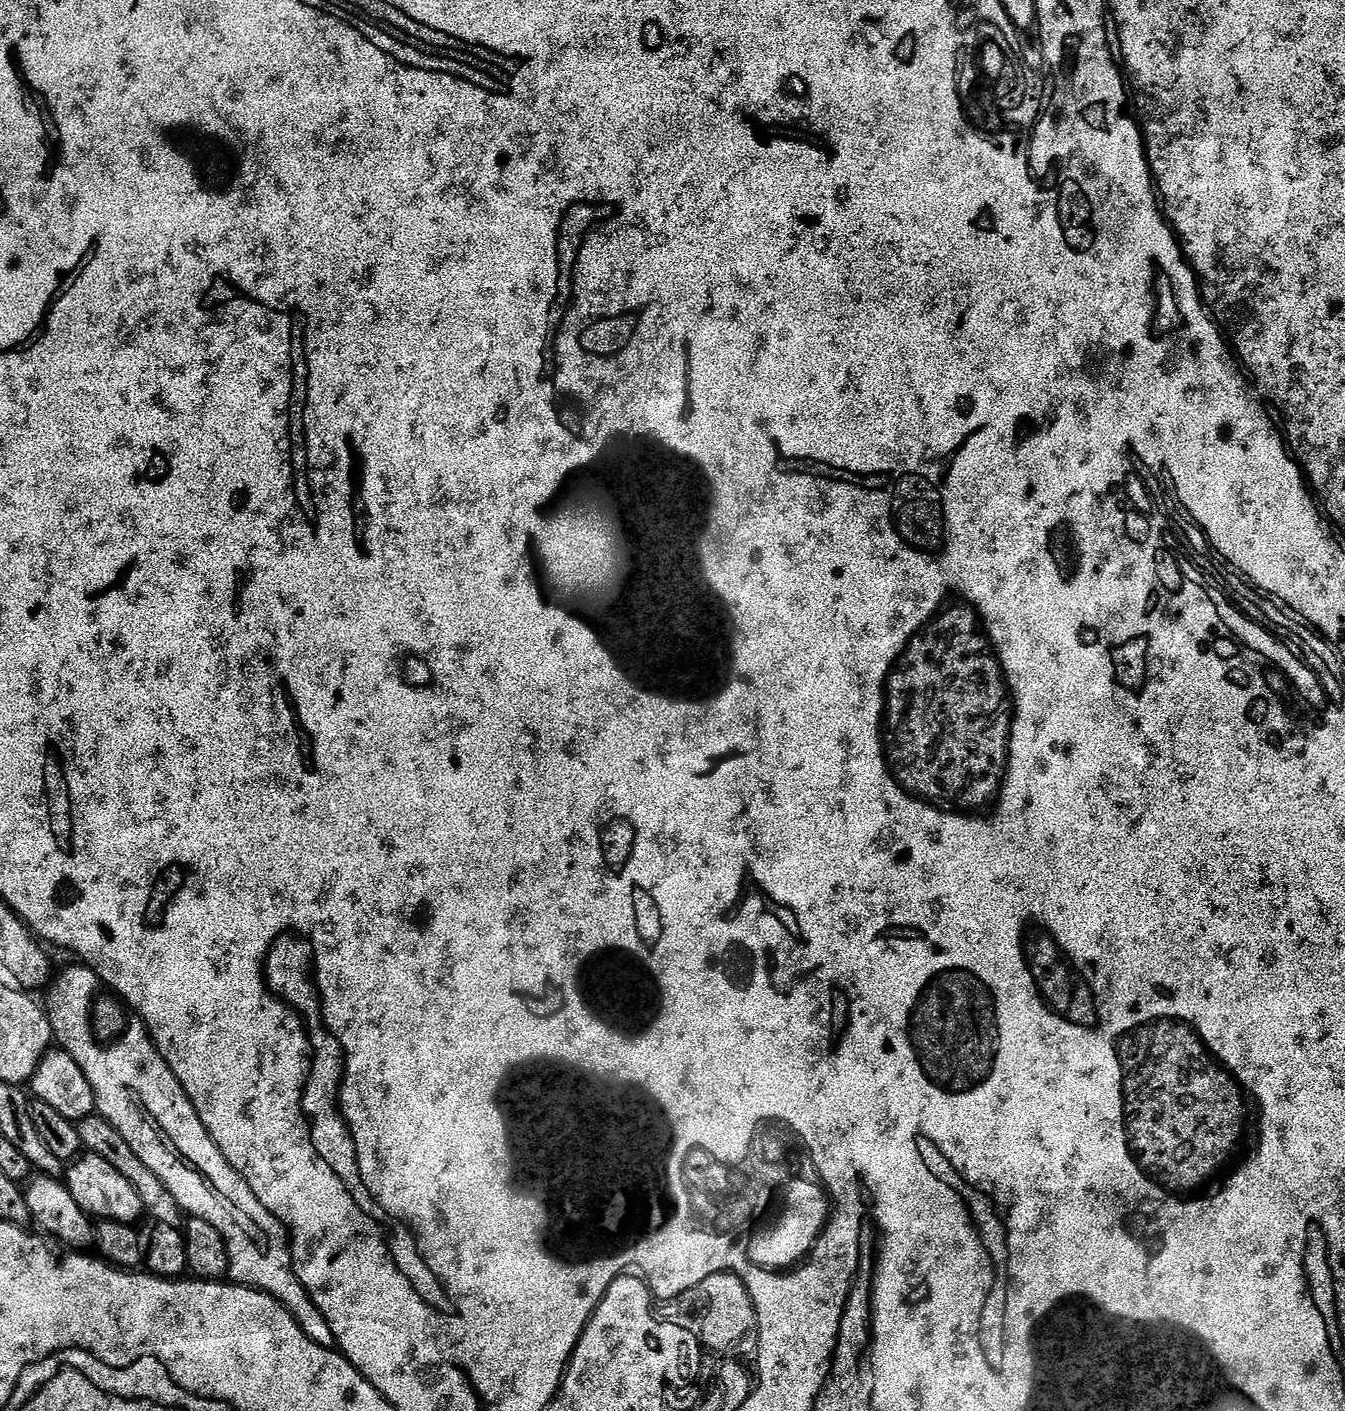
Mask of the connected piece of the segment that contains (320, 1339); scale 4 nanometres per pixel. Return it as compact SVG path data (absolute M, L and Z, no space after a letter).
M79 967L66 969L60 977L57 975L47 985L46 1011L55 1043L63 1052L70 1054L70 1058L74 1058L78 1066L82 1066L82 1074L86 1074L86 1082L90 1082L94 1090L96 1112L104 1116L106 1122L110 1122L110 1126L114 1126L114 1130L118 1130L118 1134L126 1138L126 1142L130 1142L130 1150L134 1150L134 1154L138 1154L138 1158L142 1158L142 1162L146 1162L146 1166L154 1170L154 1174L160 1179L162 1186L170 1190L180 1209L189 1217L197 1216L210 1222L210 1226L214 1226L214 1230L222 1234L228 1251L228 1276L235 1283L256 1288L267 1296L274 1297L284 1305L284 1309L293 1316L311 1340L327 1348L336 1348L334 1330L330 1330L330 1322L326 1322L322 1310L314 1306L310 1294L304 1289L302 1282L298 1282L296 1272L292 1268L290 1237L284 1225L268 1213L266 1206L258 1202L258 1198L252 1193L247 1182L236 1173L234 1166L226 1162L222 1150L218 1150L206 1126L202 1126L202 1118L198 1118L186 1090L182 1090L178 1078L174 1078L170 1066L164 1061L162 1054L158 1054L147 1026L139 1018L132 1018L127 1021L117 1039L105 1044L97 1041L92 1031L92 1015L98 981L91 968Z

